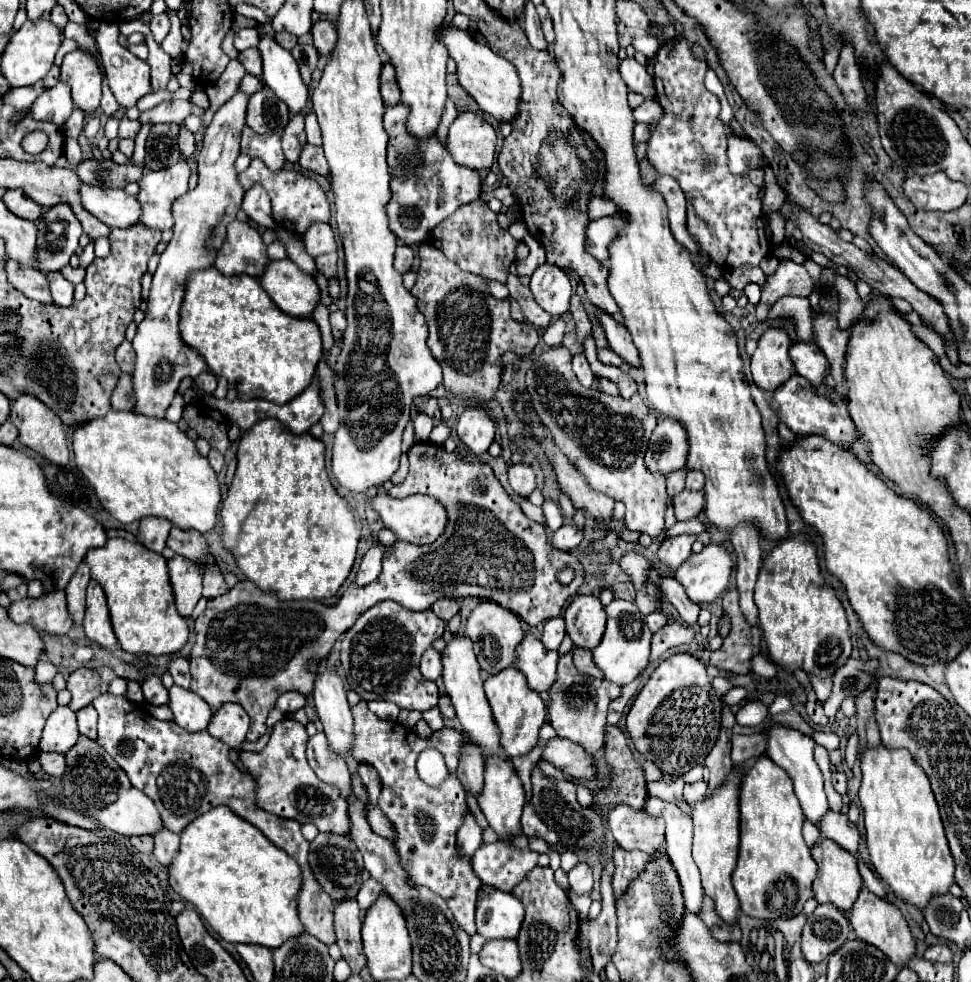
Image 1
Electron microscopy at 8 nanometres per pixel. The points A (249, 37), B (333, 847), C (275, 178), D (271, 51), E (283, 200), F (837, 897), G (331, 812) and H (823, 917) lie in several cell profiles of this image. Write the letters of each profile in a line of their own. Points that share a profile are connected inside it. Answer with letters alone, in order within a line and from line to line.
A
B
C E
D
F
G
H

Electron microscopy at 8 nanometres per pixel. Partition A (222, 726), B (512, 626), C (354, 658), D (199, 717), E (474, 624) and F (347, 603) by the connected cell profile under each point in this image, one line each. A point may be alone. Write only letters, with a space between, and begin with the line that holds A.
A
B E
C
D
F

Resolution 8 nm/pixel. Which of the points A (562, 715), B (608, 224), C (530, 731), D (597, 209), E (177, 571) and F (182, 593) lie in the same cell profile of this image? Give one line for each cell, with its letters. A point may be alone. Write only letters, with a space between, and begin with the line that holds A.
A
B
C
D
E F

